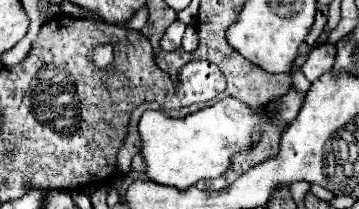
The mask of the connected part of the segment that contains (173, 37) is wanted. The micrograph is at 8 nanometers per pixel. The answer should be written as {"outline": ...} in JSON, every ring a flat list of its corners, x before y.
{"outline":[[173,22,171,24,171,28,165,32,165,36,163,36,163,40,161,40,161,48,167,52,167,50,179,50,181,48,181,40,183,40,183,34,185,34,185,28,187,28,187,24,183,24,183,22]]}

